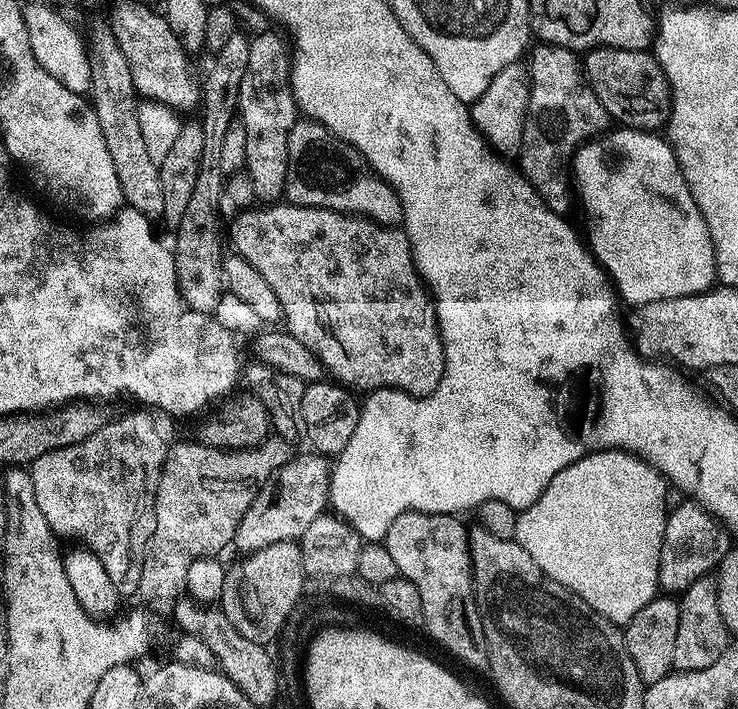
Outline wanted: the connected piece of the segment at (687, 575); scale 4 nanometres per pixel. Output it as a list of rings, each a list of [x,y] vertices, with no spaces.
[[[683,503],[669,511],[660,547],[659,587],[668,594],[683,594],[694,582],[709,575],[719,565],[722,555],[721,529],[718,527],[717,521],[713,520],[712,515],[705,512],[699,504]]]

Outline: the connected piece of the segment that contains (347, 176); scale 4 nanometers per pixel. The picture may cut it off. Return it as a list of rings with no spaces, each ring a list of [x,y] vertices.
[[[306,118],[297,119],[288,134],[288,161],[284,178],[284,196],[291,203],[307,208],[325,208],[353,218],[367,218],[380,226],[392,226],[401,219],[396,193],[381,183],[366,167],[355,148]]]

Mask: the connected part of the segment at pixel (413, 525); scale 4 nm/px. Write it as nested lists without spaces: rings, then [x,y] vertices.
[[[407,512],[388,528],[382,541],[386,550],[390,550],[390,558],[394,558],[397,573],[411,582],[422,597],[422,614],[424,615],[423,631],[428,631],[446,651],[458,659],[464,660],[477,651],[481,651],[484,635],[478,626],[476,615],[476,598],[472,587],[472,559],[468,553],[469,535],[466,528],[459,524],[457,517],[443,512]]]

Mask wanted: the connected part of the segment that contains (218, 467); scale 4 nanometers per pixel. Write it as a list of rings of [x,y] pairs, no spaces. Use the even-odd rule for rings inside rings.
[[[268,438],[263,443],[242,448],[240,451],[224,451],[212,448],[201,442],[194,444],[176,444],[164,453],[164,465],[156,483],[156,498],[151,507],[156,516],[156,524],[152,527],[152,536],[148,539],[148,549],[142,562],[142,578],[140,579],[139,599],[144,599],[143,607],[149,613],[171,613],[184,588],[186,570],[191,564],[198,562],[203,556],[221,555],[224,547],[231,545],[236,538],[238,522],[253,511],[256,497],[261,495],[264,483],[275,477],[280,469],[293,459],[293,445],[279,438]]]

